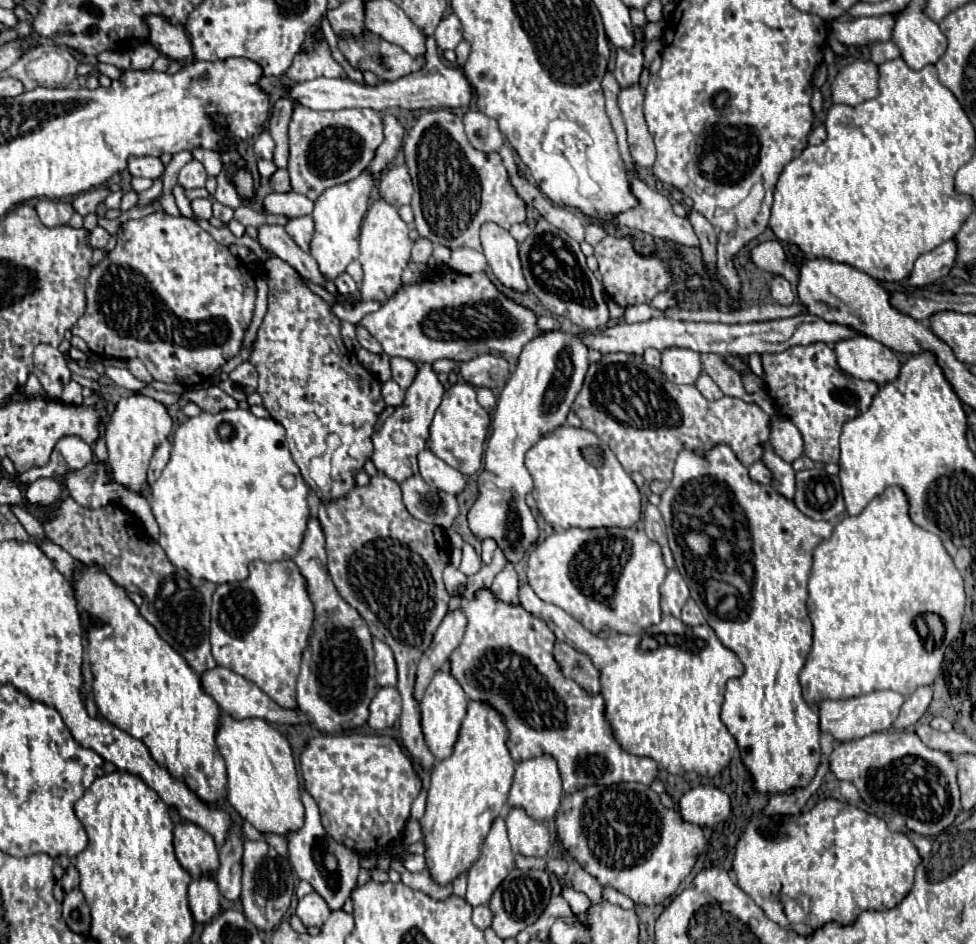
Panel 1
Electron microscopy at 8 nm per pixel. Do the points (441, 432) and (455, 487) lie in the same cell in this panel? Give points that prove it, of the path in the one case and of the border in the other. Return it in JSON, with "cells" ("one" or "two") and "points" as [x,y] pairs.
{"cells":"two","points":[[426,448],[429,448],[437,457],[439,457],[439,459],[445,461],[447,465],[450,465],[451,467],[458,469],[464,476],[467,477]]}

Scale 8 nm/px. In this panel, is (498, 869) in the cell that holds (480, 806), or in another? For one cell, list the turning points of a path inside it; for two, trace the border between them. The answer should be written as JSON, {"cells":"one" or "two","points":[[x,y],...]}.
{"cells":"two","points":[[466,874],[472,867],[472,864],[475,864],[475,861],[479,859],[480,848],[483,846],[484,840],[491,830],[493,821],[503,815]]}

